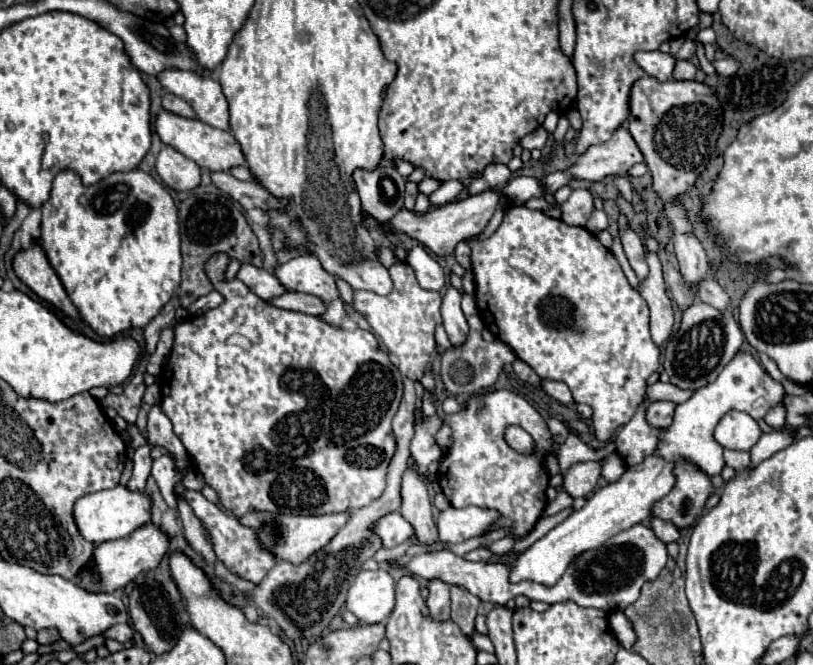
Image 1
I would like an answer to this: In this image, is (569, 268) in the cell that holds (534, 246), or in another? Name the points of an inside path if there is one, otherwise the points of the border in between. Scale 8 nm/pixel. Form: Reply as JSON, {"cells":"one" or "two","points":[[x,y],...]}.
{"cells":"one","points":[[552,258],[564,262]]}

